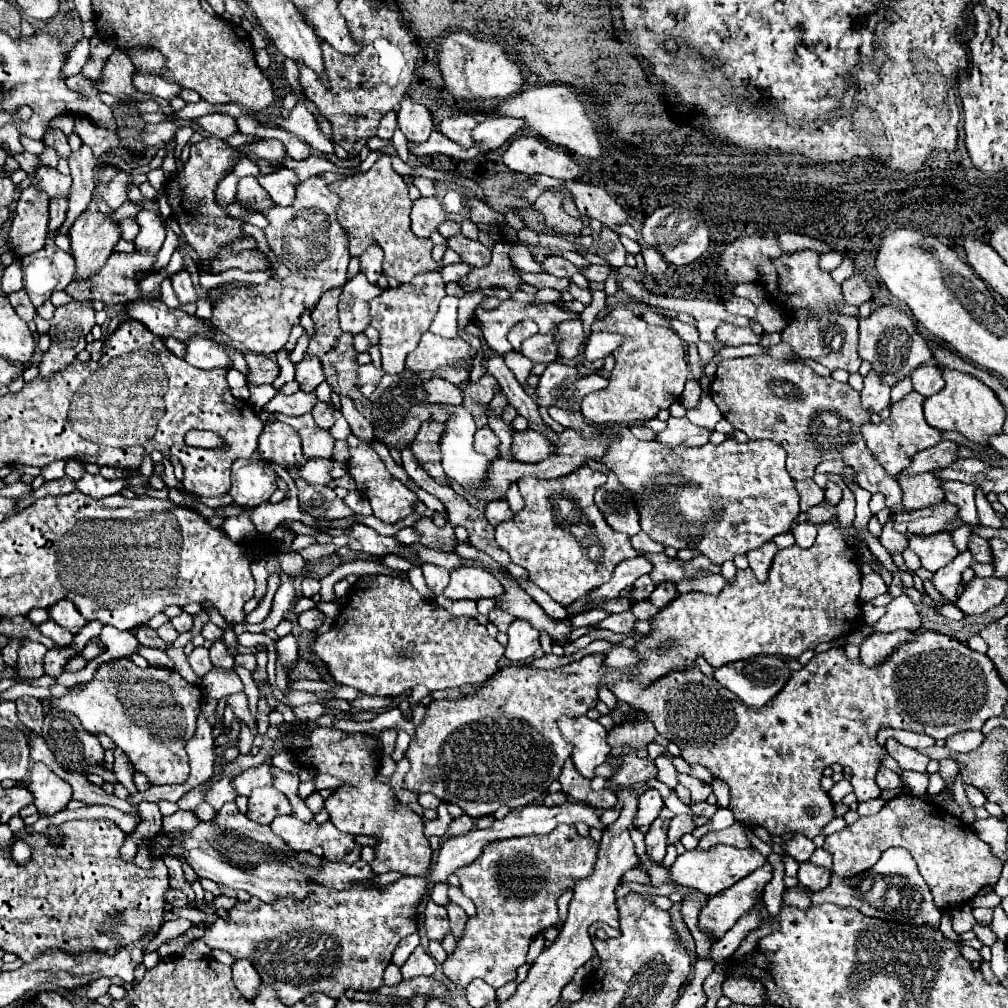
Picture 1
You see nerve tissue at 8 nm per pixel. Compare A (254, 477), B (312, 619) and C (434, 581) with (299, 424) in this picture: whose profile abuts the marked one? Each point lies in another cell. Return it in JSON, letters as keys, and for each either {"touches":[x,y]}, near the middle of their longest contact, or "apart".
{"A":"apart","B":"apart","C":"apart"}

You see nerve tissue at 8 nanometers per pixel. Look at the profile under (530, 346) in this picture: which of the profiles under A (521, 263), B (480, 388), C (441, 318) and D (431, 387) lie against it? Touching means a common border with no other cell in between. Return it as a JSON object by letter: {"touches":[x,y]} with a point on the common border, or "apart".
{"A":"apart","B":"apart","C":"apart","D":"apart"}

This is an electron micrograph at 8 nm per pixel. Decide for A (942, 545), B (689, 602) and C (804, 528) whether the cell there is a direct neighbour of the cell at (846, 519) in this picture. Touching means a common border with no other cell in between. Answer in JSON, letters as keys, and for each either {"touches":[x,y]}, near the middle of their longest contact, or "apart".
{"A":"apart","B":{"touches":[839,524]},"C":"apart"}

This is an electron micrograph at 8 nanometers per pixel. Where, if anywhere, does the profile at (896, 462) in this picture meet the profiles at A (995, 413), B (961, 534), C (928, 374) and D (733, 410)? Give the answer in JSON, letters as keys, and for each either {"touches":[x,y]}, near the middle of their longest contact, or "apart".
{"A":{"touches":[926,419]},"B":"apart","C":{"touches":[919,393]},"D":{"touches":[871,450]}}

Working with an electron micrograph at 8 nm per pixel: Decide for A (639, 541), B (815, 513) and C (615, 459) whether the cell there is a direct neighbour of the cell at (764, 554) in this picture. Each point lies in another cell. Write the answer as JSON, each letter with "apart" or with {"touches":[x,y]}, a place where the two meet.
{"A":"apart","B":"apart","C":{"touches":[759,546]}}

